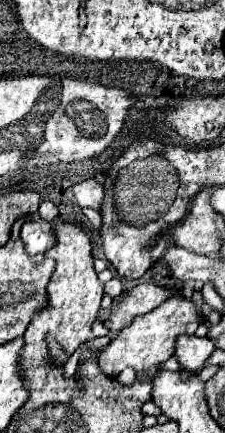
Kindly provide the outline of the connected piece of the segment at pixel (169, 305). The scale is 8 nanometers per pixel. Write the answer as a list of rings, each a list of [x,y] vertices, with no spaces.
[[[169,297],[157,309],[153,309],[145,315],[137,315],[133,319],[133,323],[117,335],[117,339],[113,339],[105,349],[97,351],[99,371],[109,377],[117,377],[127,367],[131,367],[133,371],[147,371],[147,369],[159,367],[173,355],[177,337],[181,333],[189,333],[189,335],[195,333],[199,323],[201,323],[201,319],[197,319],[197,309],[191,303],[191,299]]]

